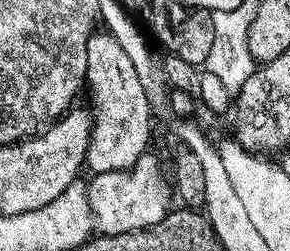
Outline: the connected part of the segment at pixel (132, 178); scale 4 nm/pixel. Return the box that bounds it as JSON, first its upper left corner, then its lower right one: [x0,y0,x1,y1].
[86,152,172,235]

